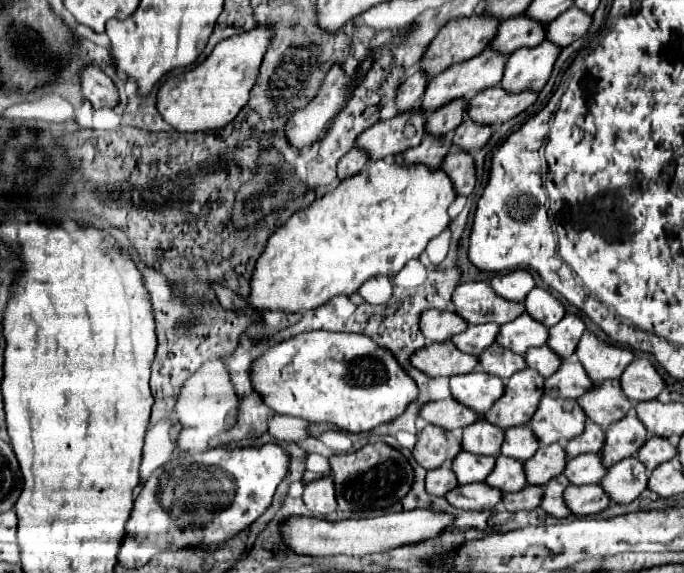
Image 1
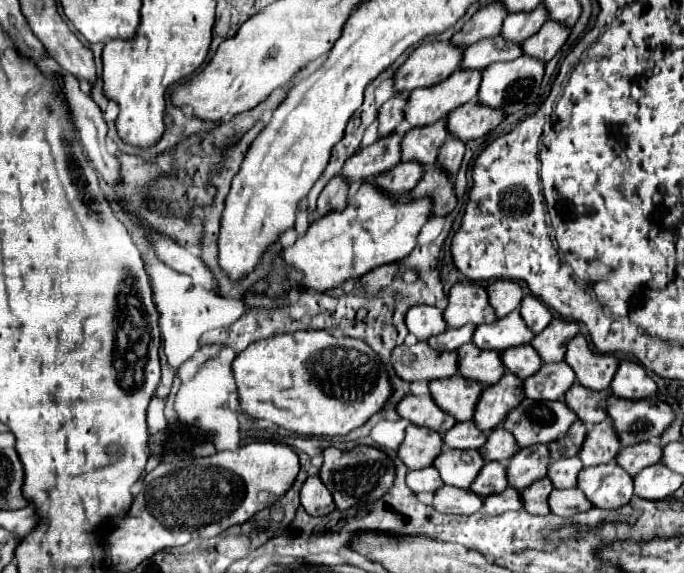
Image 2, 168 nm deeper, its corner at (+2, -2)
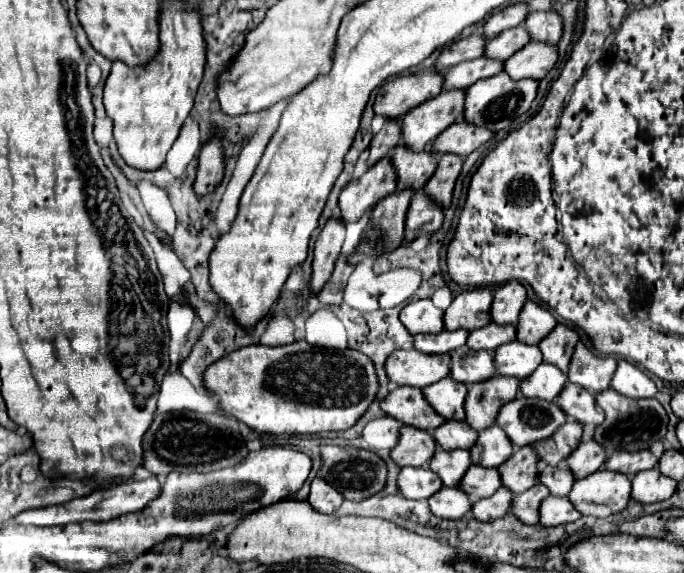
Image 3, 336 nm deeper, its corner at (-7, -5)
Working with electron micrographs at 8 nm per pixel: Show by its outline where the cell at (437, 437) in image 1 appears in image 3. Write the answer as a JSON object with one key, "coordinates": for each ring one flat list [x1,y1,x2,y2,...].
{"coordinates":[[402,426,400,428,400,440,396,448,392,448,390,458,402,468,402,466,426,466,430,458,436,452,436,442,432,434,420,428]]}

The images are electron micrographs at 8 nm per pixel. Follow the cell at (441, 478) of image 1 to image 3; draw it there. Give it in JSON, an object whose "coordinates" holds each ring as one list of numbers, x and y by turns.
{"coordinates":[[402,468,398,474,398,490,408,500,426,500,436,494,444,484,428,468]]}

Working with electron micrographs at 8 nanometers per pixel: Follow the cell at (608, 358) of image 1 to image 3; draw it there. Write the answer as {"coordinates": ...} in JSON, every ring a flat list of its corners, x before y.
{"coordinates":[[578,342,570,360,568,380,592,392,606,390,616,372,616,360,610,356,596,356,584,342]]}

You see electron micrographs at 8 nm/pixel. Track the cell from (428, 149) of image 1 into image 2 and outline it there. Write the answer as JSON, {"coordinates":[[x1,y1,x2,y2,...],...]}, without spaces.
{"coordinates":[[407,161,407,163,399,163,395,165,395,169,389,169,387,173,381,173,379,177,373,179,373,183,377,187,381,187,383,191,387,191,393,197,403,195,403,191,411,191,419,177,423,175,423,165,415,163,415,161]]}

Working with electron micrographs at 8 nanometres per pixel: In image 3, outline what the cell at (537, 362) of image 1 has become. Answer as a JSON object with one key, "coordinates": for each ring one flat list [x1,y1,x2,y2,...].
{"coordinates":[[514,340,512,344,502,344,494,352,496,372,506,376,516,376,516,378,530,376,530,372,534,372,540,362,542,354,538,346,520,344,518,340]]}

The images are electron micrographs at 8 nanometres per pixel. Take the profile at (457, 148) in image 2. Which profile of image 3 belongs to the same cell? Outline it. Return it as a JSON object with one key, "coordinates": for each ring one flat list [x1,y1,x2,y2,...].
{"coordinates":[[442,154,438,158,438,168,436,168,434,176,424,186,424,194,428,194,428,198,432,198,442,208,446,208,450,204,450,200,452,200,454,182,456,182,456,178,458,178,458,174,462,170,462,162,464,160,460,156]]}

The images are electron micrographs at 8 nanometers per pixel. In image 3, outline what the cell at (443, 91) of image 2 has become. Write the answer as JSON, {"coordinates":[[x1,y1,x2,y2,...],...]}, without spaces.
{"coordinates":[[442,90,436,98,412,108,402,118,402,142,412,152,422,152,428,148,428,144,448,128,448,124,454,124,454,120,464,112,464,90]]}

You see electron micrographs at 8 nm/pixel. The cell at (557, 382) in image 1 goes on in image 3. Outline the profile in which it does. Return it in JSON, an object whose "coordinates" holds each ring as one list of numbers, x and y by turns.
{"coordinates":[[542,362,530,376,520,380,520,392,528,398,554,400,564,388,566,380,566,374,556,370,552,364]]}

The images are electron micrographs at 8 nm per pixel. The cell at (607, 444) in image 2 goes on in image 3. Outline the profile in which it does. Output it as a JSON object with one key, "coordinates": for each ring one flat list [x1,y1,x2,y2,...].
{"coordinates":[[590,438,580,442,580,446,572,452,572,456,568,456,566,466,576,478,586,478,588,474,600,470,604,462,606,462,606,450]]}

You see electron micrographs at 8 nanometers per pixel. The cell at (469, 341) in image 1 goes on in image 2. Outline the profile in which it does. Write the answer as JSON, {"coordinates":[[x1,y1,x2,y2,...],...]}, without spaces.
{"coordinates":[[463,325,459,329,447,329,445,333,427,339,427,343,435,349,441,349,441,351,455,351,455,349,459,349,459,345,471,343,475,329,477,329,475,325]]}

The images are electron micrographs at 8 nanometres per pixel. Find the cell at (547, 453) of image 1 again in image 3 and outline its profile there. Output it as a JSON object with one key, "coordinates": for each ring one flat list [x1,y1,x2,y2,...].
{"coordinates":[[516,448,514,454,498,466,502,486,508,488,510,492,526,492,532,488,532,484,538,482,538,456,536,452,528,448]]}

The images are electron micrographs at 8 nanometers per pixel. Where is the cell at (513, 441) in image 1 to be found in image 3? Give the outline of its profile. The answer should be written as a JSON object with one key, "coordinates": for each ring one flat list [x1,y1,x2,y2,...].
{"coordinates":[[492,426,480,432,476,444,470,450,472,464,484,466,484,468,498,468,504,460,508,460,510,454,512,454,512,444,498,426]]}

